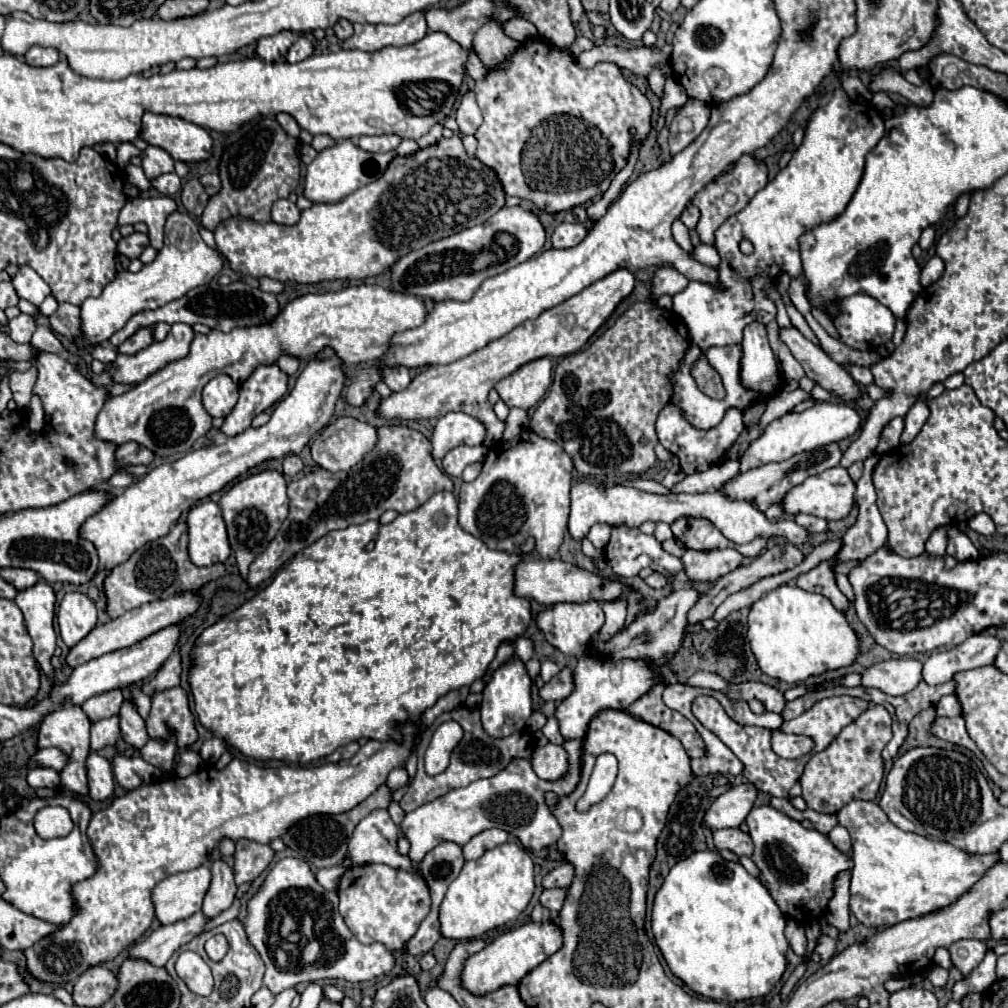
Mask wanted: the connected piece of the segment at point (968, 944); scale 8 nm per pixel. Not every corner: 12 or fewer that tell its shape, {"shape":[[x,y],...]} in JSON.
{"shape":[[984,941],[950,945],[952,963],[964,977],[984,959]]}

